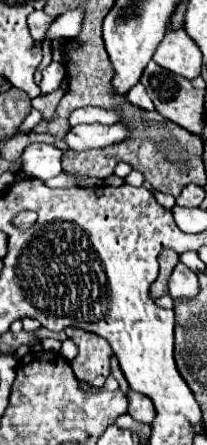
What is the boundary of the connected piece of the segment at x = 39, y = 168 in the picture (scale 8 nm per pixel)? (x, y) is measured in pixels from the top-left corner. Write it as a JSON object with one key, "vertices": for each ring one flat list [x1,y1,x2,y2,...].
{"vertices":[[31,143,23,151,23,173,37,179,57,177,61,173,61,157,63,151,59,151,53,145]]}

